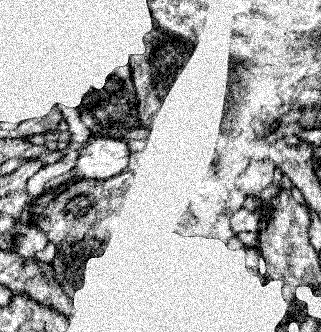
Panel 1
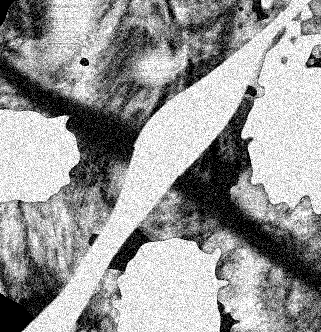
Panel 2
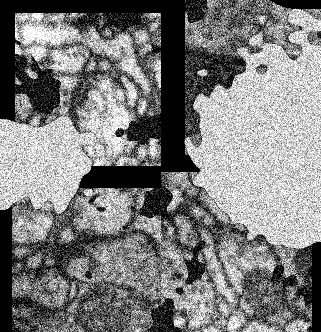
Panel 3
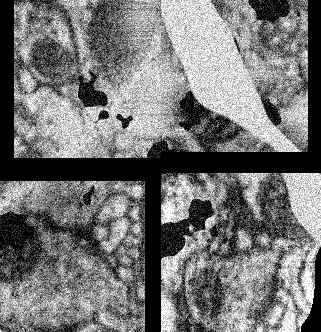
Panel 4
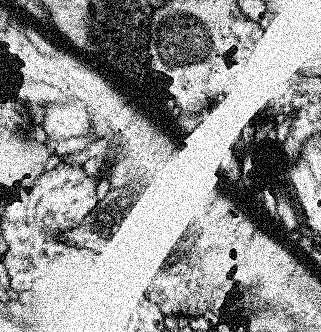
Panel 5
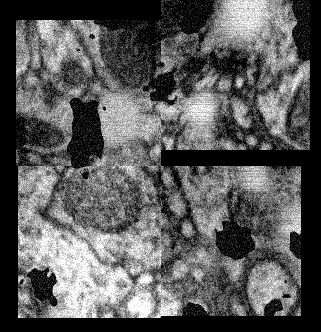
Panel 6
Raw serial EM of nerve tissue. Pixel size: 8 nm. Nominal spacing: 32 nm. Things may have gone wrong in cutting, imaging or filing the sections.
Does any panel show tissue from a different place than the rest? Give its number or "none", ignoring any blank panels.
none

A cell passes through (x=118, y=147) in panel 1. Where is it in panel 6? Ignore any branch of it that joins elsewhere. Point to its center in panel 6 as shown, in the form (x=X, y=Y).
(x=49, y=128)

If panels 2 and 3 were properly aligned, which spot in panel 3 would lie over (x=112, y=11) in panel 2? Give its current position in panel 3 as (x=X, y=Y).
(x=218, y=283)

